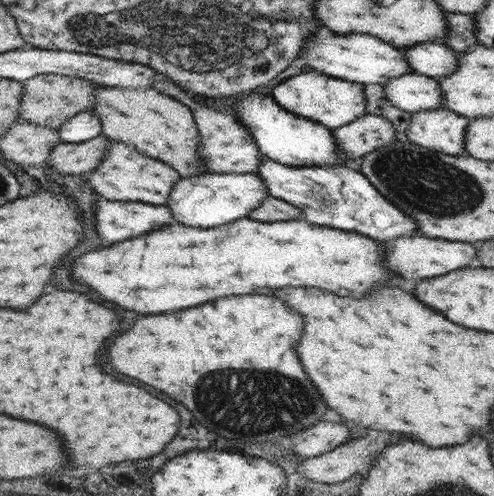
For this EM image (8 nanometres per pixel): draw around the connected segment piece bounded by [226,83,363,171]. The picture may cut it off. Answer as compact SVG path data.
M266 83L248 94L242 94L240 98L230 96L230 100L226 104L226 108L230 108L236 114L236 118L242 120L242 124L246 124L246 130L250 132L250 136L254 136L254 142L256 142L257 148L261 149L264 157L270 157L278 163L294 165L294 167L334 164L346 165L346 167L360 171L362 157L344 160L340 156L332 130L282 108L274 97L266 96L266 94L270 94L270 90L273 90L274 85L274 83Z

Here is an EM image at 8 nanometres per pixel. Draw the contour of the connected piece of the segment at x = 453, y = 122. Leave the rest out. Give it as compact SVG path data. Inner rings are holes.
M445 109L413 112L406 129L408 141L447 155L466 155L466 125L469 118Z

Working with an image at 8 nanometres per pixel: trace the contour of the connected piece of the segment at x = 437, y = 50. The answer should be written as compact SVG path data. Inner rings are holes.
M422 41L400 48L414 73L440 78L456 71L457 55L452 48L441 42Z

